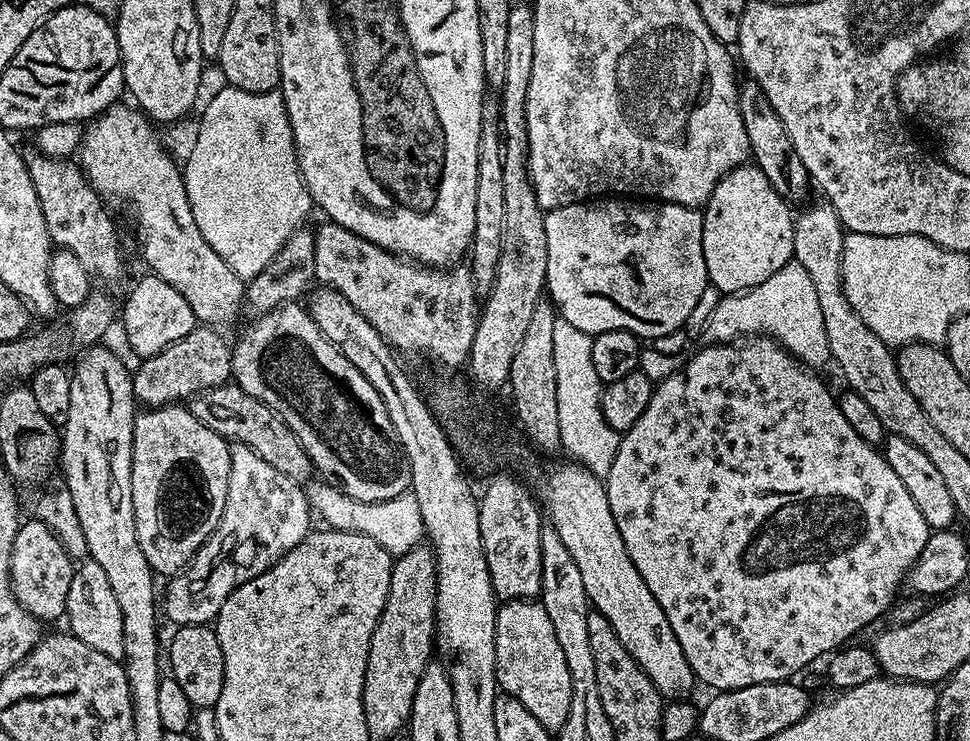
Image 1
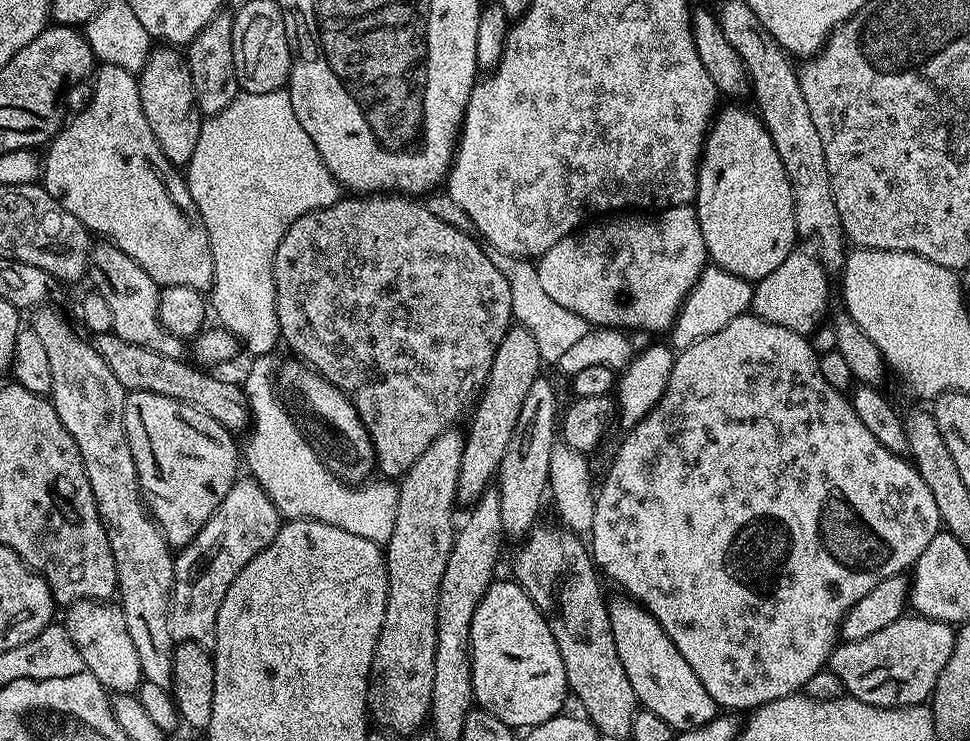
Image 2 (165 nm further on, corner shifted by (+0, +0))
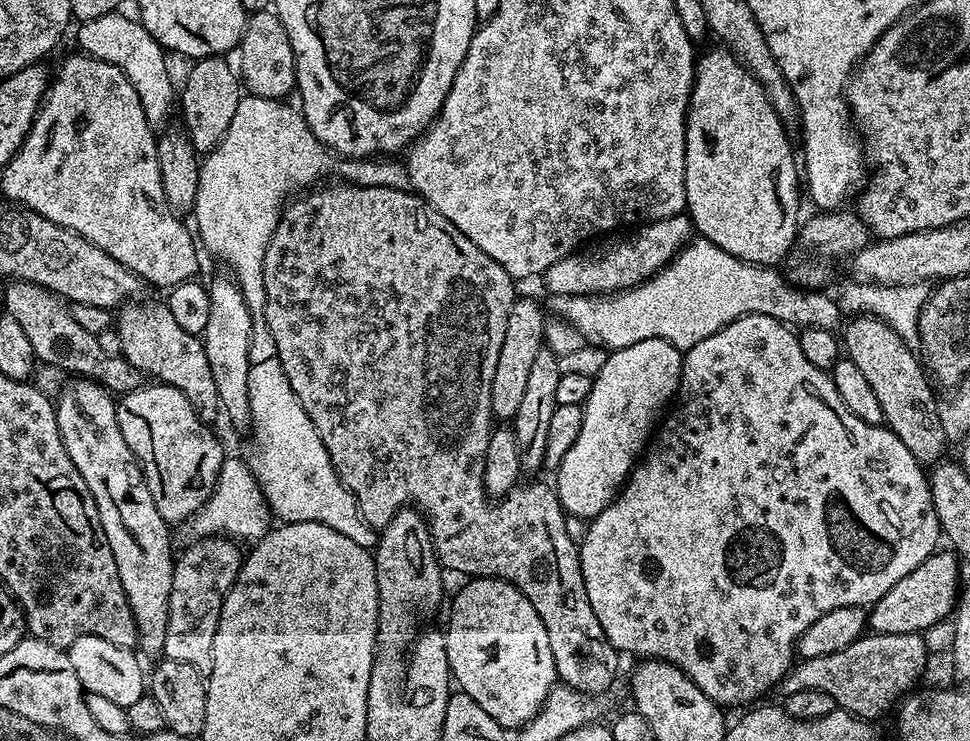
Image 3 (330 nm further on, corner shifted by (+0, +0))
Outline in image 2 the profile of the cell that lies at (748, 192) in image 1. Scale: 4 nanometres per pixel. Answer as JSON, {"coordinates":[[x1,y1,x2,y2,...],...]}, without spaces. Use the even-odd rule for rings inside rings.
{"coordinates":[[728,108,723,112,724,109,705,141,696,178,694,207,709,261,738,278,755,282,766,278,770,270,778,270,778,266,782,266,782,262,786,262,788,255,797,247,794,194,786,166,782,166,782,158,778,158,778,150,774,150,774,142,761,117,756,114,750,116,738,108]]}

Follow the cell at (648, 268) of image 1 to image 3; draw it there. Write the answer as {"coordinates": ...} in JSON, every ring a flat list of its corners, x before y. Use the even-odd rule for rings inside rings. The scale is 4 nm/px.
{"coordinates":[[687,215,671,216,665,220,655,220,641,227,633,236,617,242,613,248,601,252,588,252,585,256,573,254,555,263,544,273,542,283,559,298,587,294,608,294,613,290,632,288,635,284,654,276,674,256,689,239,691,221]]}

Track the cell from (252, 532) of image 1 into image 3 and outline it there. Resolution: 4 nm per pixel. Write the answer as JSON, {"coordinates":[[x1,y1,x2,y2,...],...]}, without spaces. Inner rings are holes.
{"coordinates":[[206,538,202,544,188,549,175,561,172,570,172,589,169,596,169,614,166,622,166,636,163,655,170,660,190,662,202,674,212,669,214,658,214,634,218,630,218,622,222,614,222,606,230,586,236,580,242,563,242,552,234,548,231,541,222,538]]}

